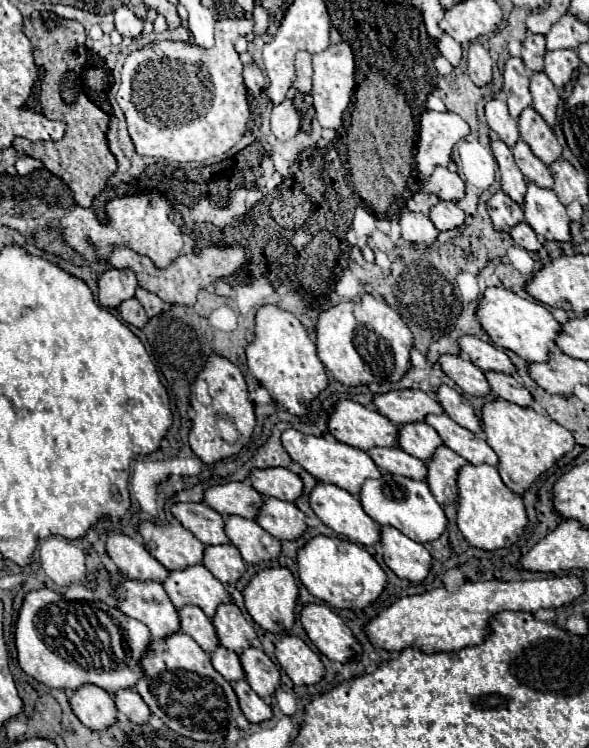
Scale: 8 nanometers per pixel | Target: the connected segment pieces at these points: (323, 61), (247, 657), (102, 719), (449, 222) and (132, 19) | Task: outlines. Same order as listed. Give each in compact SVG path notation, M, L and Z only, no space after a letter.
M340 41L330 45L326 51L312 55L314 77L312 77L312 99L316 109L316 119L322 127L340 129L342 127L342 113L350 105L350 95L354 89L354 55L348 43Z
M248 647L240 653L240 663L244 669L244 677L248 685L260 695L268 697L280 685L278 667L270 661L270 657L256 647Z
M82 685L68 691L68 703L74 715L90 729L102 731L116 721L116 705L110 693L96 685Z
M438 201L430 209L430 219L438 231L446 231L464 223L464 211L458 207L458 201Z
M118 7L114 11L114 17L116 17L116 29L124 35L124 37L138 37L142 33L142 19L138 19L134 15L132 9L128 7Z

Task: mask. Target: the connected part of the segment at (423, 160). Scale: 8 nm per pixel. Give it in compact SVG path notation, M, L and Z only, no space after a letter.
M424 111L420 117L420 141L416 153L416 163L422 179L428 177L436 165L446 167L450 163L452 145L464 139L468 133L470 127L460 115L452 111Z

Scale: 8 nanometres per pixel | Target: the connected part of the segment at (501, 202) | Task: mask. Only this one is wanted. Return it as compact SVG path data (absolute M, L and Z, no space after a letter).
M496 191L488 203L488 213L490 219L494 223L494 229L500 231L508 231L510 227L518 225L520 221L524 221L524 211L520 205L516 205L516 201L512 201L504 191Z

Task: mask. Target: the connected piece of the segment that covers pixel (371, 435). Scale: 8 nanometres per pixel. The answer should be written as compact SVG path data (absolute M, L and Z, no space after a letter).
M340 399L328 419L328 433L356 449L396 447L398 427L378 411L350 399Z

